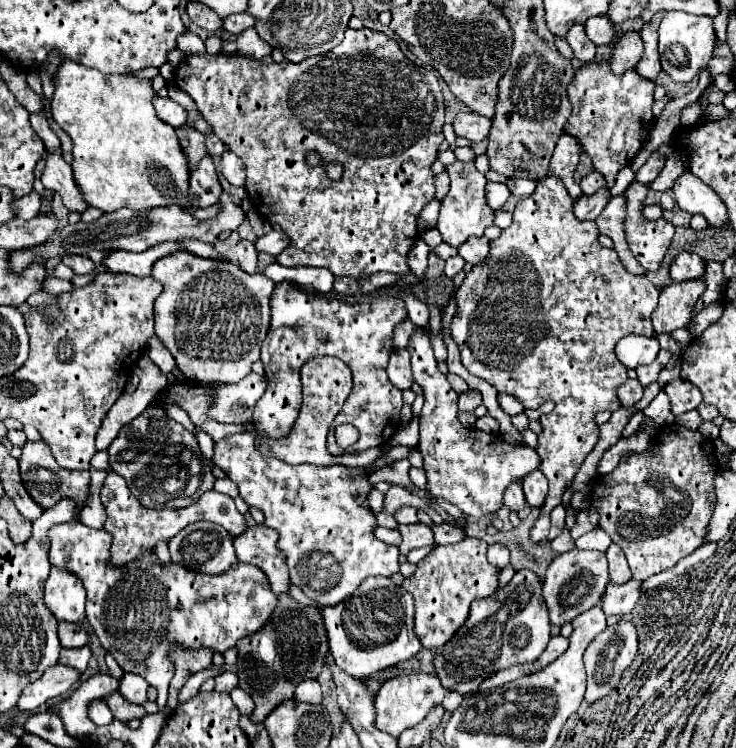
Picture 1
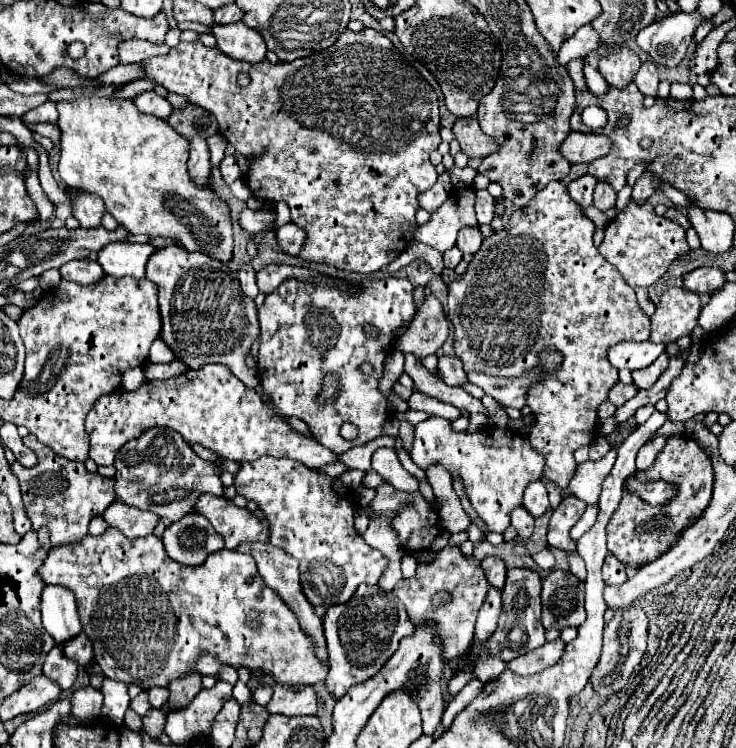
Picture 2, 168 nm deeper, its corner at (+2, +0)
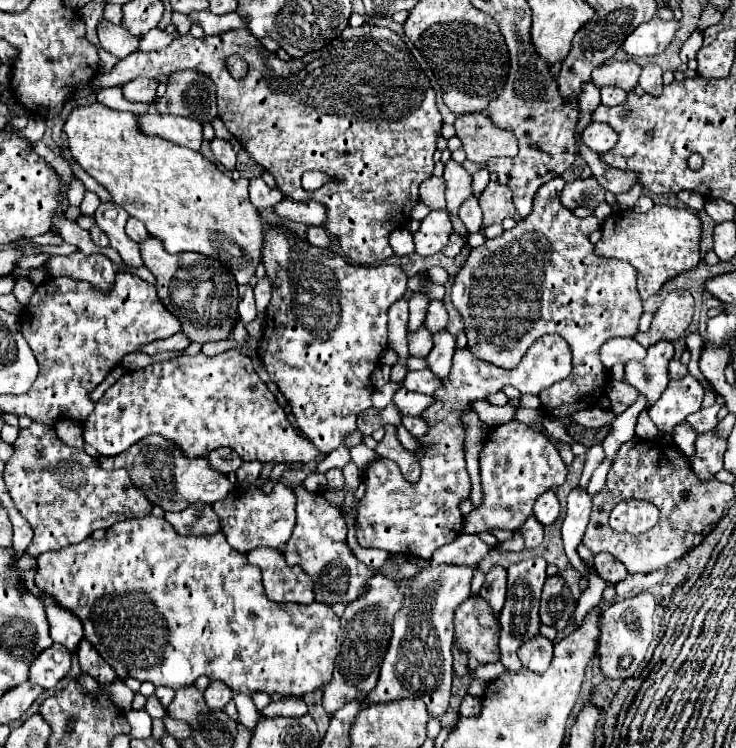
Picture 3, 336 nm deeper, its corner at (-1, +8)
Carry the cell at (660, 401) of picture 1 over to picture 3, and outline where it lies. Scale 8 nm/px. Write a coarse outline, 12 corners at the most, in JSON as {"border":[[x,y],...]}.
{"border":[[647,410],[637,418],[635,434],[655,438],[657,426],[651,422]]}

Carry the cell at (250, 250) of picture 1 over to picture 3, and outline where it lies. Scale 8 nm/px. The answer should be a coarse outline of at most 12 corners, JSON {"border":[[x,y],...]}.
{"border":[[239,286],[239,314],[243,324],[257,316],[253,286]]}

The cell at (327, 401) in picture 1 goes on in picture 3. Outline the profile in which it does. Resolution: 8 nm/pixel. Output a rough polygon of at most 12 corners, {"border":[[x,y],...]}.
{"border":[[233,348],[127,372],[83,422],[101,456],[187,456],[313,462]]}

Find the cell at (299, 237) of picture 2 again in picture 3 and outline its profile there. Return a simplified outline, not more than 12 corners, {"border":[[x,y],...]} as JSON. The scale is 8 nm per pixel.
{"border":[[309,226],[305,240],[325,248],[329,236],[321,226]]}

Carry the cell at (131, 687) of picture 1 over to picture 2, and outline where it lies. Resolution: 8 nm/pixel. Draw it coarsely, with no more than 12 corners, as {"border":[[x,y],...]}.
{"border":[[146,692],[130,702],[130,708],[140,716],[152,708]]}

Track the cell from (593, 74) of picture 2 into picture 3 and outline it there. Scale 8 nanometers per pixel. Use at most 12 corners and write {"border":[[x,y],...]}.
{"border":[[615,86],[601,88],[605,106],[619,106],[627,92]]}

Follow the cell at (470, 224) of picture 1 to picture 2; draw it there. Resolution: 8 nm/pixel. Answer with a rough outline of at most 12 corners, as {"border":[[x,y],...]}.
{"border":[[472,186],[450,198],[412,236],[446,252],[474,226]]}

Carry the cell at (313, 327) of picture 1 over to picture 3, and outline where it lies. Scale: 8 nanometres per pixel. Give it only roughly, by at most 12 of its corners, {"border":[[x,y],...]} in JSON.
{"border":[[267,230],[257,354],[323,454],[409,276]]}

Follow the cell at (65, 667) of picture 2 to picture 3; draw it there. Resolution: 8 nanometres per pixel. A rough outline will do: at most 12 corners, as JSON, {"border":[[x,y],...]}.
{"border":[[63,644],[43,650],[31,664],[29,680],[55,688],[71,670]]}

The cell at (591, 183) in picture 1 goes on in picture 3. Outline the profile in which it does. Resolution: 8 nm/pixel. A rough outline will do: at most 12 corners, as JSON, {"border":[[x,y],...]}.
{"border":[[597,178],[567,182],[561,202],[569,210],[577,206],[597,208],[605,190]]}

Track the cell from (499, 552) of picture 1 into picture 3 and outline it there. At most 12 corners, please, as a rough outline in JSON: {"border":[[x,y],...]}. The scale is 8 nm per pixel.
{"border":[[493,566],[481,586],[481,596],[493,612],[505,602],[507,570]]}

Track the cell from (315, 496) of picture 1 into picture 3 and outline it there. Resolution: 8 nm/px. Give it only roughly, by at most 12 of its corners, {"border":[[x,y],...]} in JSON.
{"border":[[301,484],[285,560],[319,602],[353,602],[375,572],[347,546],[343,510]]}

